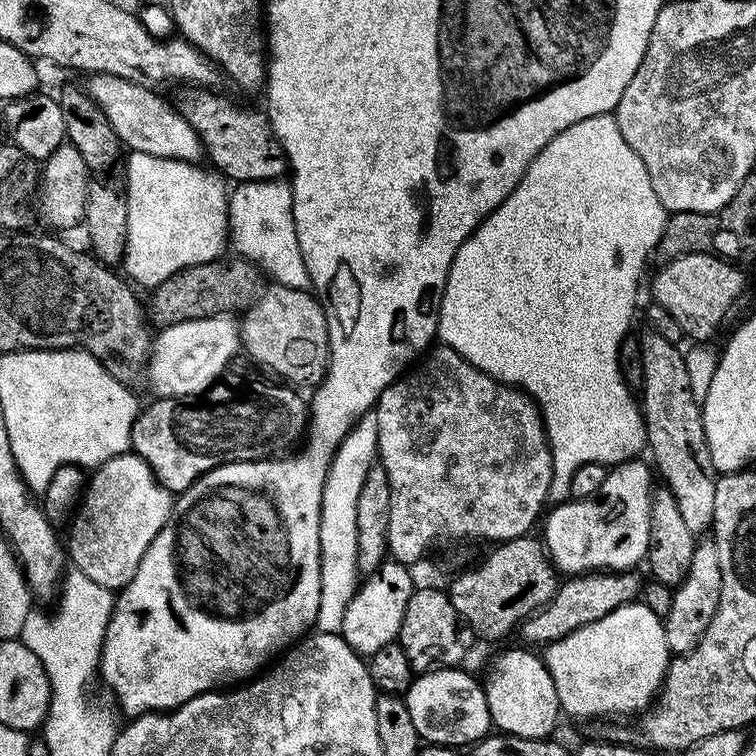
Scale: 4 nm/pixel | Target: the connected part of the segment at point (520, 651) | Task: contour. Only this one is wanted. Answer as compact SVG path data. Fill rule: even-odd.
M519 646L502 653L492 664L483 681L491 723L512 736L547 739L561 715L557 687L541 655Z

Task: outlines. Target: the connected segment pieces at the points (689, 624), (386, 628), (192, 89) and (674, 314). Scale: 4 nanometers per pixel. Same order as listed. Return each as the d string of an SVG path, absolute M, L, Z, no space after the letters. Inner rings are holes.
M704 539L696 545L694 562L690 562L686 578L673 591L670 614L662 617L666 646L669 653L678 656L686 656L700 645L702 634L706 634L706 626L710 626L714 618L714 610L718 610L718 598L722 598L722 566L718 566L716 541Z
M385 562L377 572L372 573L357 587L352 601L346 606L346 618L340 632L346 643L365 658L371 656L382 646L393 643L400 635L402 614L406 614L406 602L410 602L414 591L412 576L407 567L395 562Z
M188 86L183 91L178 103L180 116L198 134L203 151L212 159L211 167L221 177L232 182L258 182L281 179L289 171L288 156L263 111L247 112L204 86Z
M691 252L677 260L669 260L665 268L652 280L652 296L655 307L666 310L674 322L678 322L683 335L693 336L693 341L708 342L720 328L720 323L732 312L740 300L748 280L743 267L729 262L711 252Z

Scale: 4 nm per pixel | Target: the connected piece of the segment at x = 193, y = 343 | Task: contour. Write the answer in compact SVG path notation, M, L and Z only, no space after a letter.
M225 314L190 322L178 322L169 328L159 329L154 340L154 347L148 357L146 377L148 376L149 382L152 383L157 397L199 396L223 377L220 375L223 374L224 367L231 362L232 355L235 354L236 348L238 352L241 344L237 321L231 315Z

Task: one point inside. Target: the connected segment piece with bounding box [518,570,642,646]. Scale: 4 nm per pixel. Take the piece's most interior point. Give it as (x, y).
(582, 599)

